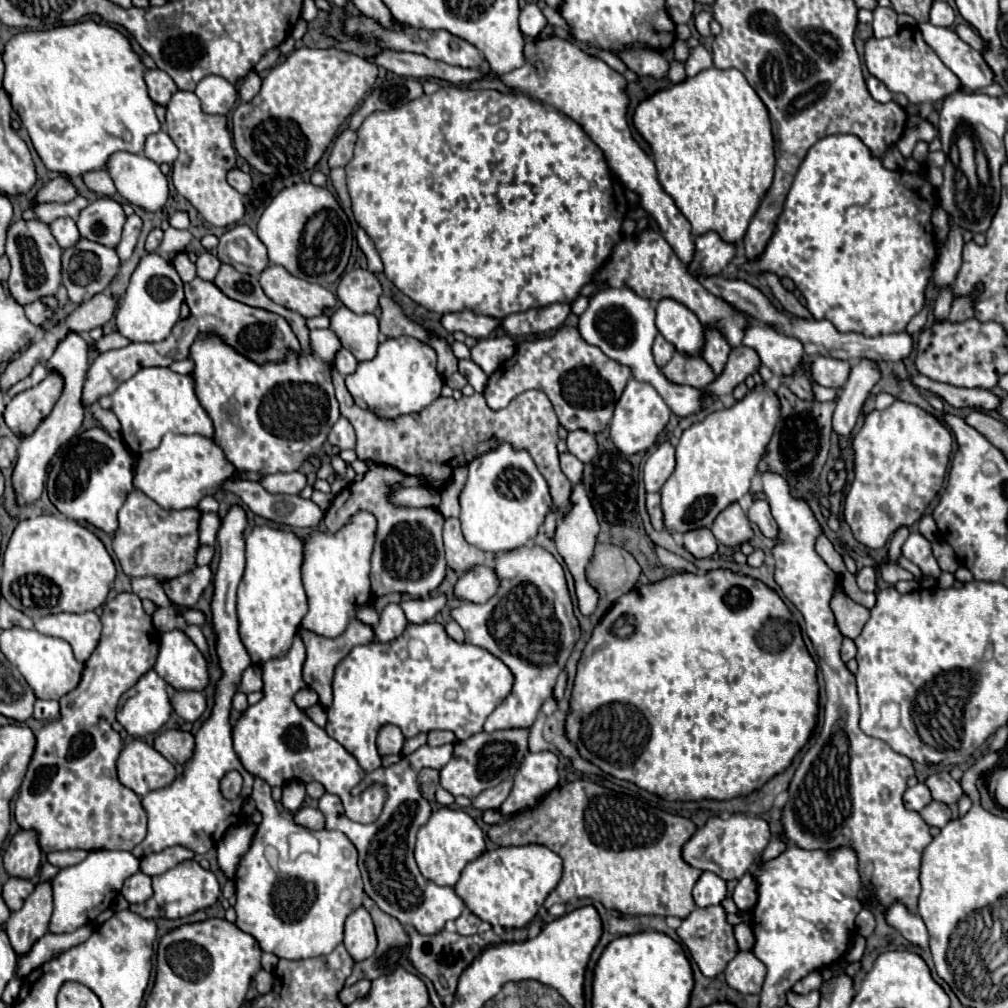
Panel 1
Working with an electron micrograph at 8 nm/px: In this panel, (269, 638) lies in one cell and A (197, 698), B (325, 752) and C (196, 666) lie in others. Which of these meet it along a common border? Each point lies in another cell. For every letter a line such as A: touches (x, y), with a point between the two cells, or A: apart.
A: apart
B: touches (285, 651)
C: apart

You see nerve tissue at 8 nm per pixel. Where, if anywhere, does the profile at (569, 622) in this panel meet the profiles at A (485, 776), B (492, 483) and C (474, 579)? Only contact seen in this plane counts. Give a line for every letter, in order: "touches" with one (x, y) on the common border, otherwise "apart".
A: touches (505, 729)
B: touches (511, 550)
C: touches (490, 596)

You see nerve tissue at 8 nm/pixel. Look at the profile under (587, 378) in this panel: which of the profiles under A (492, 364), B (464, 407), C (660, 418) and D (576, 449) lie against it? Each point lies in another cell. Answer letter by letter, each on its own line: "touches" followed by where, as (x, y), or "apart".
A: touches (506, 360)
B: touches (519, 394)
C: touches (617, 402)
D: touches (583, 430)

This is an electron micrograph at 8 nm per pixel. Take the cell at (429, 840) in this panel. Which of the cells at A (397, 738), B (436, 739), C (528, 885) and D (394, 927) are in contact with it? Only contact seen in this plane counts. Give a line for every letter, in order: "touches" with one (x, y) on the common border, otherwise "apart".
A: apart
B: apart
C: touches (465, 867)
D: apart

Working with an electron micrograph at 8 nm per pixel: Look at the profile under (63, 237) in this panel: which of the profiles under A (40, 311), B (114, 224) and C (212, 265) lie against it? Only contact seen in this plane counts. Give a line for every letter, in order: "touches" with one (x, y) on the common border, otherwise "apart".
A: apart
B: touches (77, 229)
C: apart

